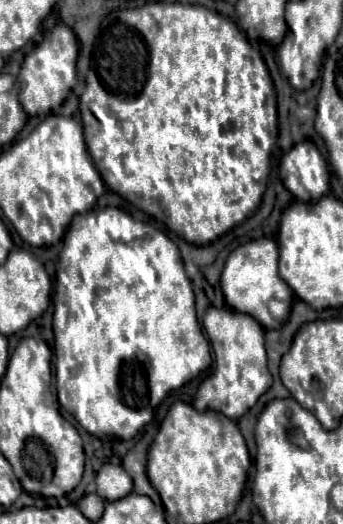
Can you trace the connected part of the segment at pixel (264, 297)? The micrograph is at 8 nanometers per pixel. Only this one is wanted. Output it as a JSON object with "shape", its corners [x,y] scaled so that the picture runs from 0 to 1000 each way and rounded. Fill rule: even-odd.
{"shape":[[[749,456],[749,460],[732,460],[732,464],[714,464],[714,468],[691,471],[662,490],[656,517],[644,521],[644,555],[650,555],[656,574],[673,590],[732,601],[773,628],[813,628],[819,613],[802,609],[784,597],[778,578],[790,571],[854,574],[854,555],[813,529],[813,475],[808,475],[808,464],[796,456]]]}

